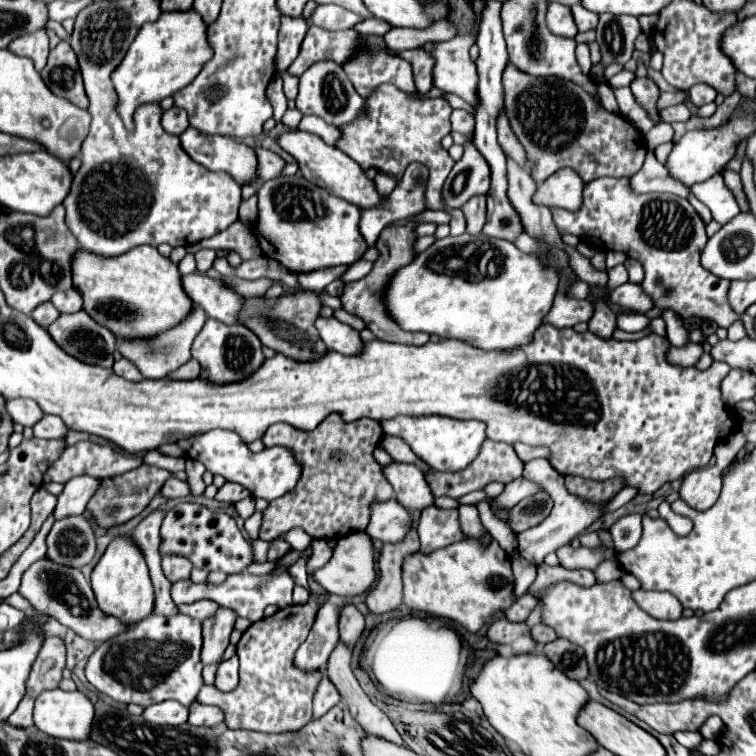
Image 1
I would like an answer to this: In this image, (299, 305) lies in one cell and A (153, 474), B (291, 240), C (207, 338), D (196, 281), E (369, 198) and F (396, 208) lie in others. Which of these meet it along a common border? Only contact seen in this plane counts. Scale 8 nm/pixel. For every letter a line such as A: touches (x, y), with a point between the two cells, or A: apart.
A: apart
B: apart
C: touches (252, 332)
D: touches (239, 311)
E: apart
F: apart

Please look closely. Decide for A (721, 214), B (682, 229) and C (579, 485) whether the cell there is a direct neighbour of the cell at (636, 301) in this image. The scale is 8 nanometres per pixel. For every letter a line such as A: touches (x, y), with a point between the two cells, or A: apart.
A: apart
B: touches (648, 294)
C: apart

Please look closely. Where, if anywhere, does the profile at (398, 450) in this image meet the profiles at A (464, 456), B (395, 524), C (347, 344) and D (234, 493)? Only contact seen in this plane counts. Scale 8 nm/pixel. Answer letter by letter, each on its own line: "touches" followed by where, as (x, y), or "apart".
A: touches (409, 449)
B: apart
C: apart
D: apart

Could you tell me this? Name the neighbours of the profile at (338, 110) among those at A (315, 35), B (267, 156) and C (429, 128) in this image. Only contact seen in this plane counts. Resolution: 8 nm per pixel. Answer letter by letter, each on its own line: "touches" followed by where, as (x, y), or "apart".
A: touches (318, 62)
B: apart
C: touches (355, 117)

